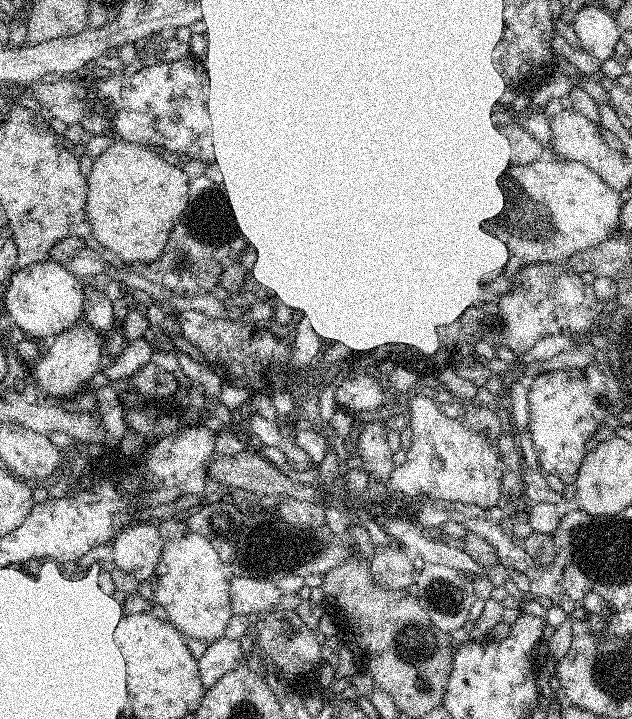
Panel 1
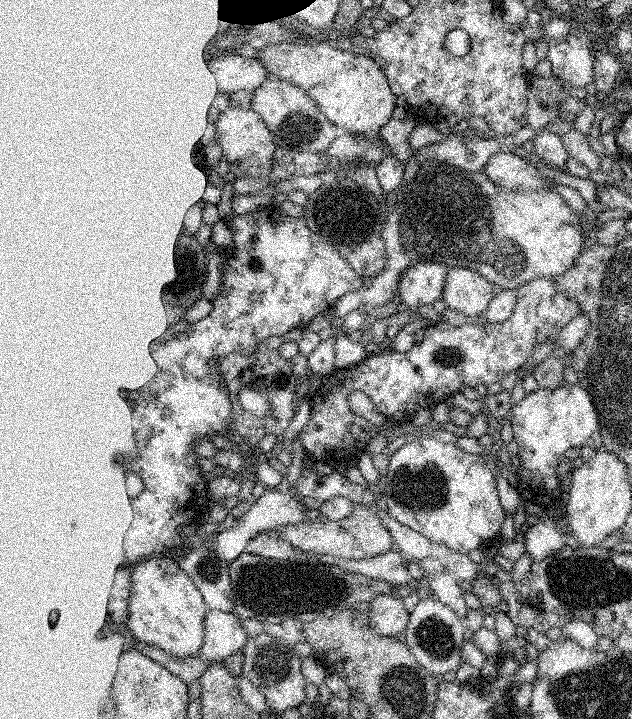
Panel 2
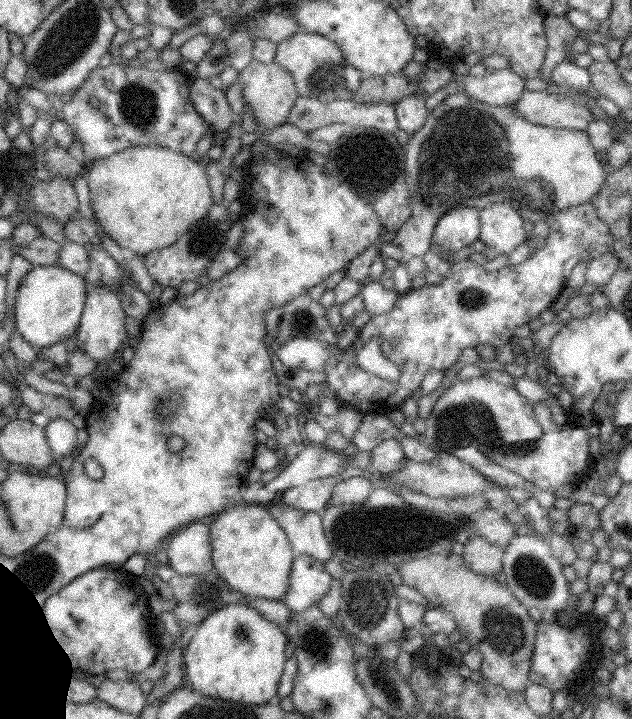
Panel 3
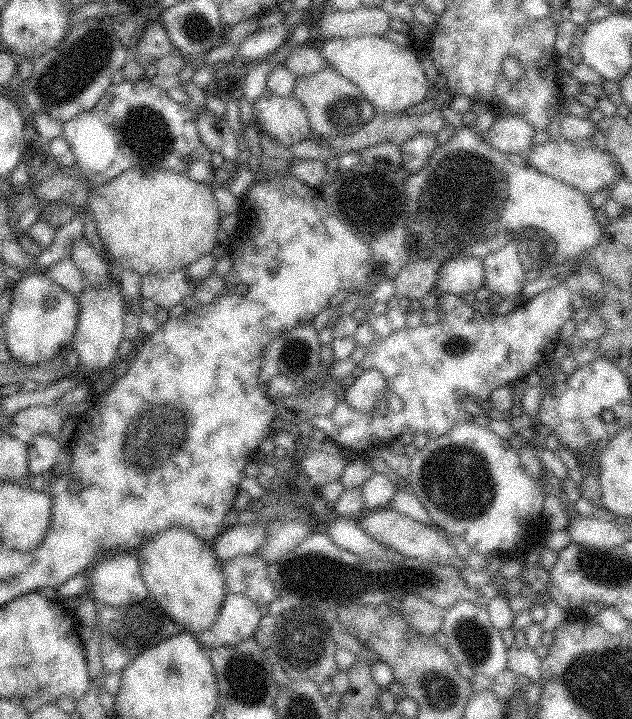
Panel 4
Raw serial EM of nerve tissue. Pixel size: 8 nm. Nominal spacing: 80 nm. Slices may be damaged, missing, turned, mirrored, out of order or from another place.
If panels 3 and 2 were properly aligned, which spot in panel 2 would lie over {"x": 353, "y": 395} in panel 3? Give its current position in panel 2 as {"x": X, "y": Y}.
{"x": 313, "y": 445}

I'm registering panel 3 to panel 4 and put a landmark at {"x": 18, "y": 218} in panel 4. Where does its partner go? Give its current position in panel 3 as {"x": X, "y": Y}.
{"x": 17, "y": 202}

